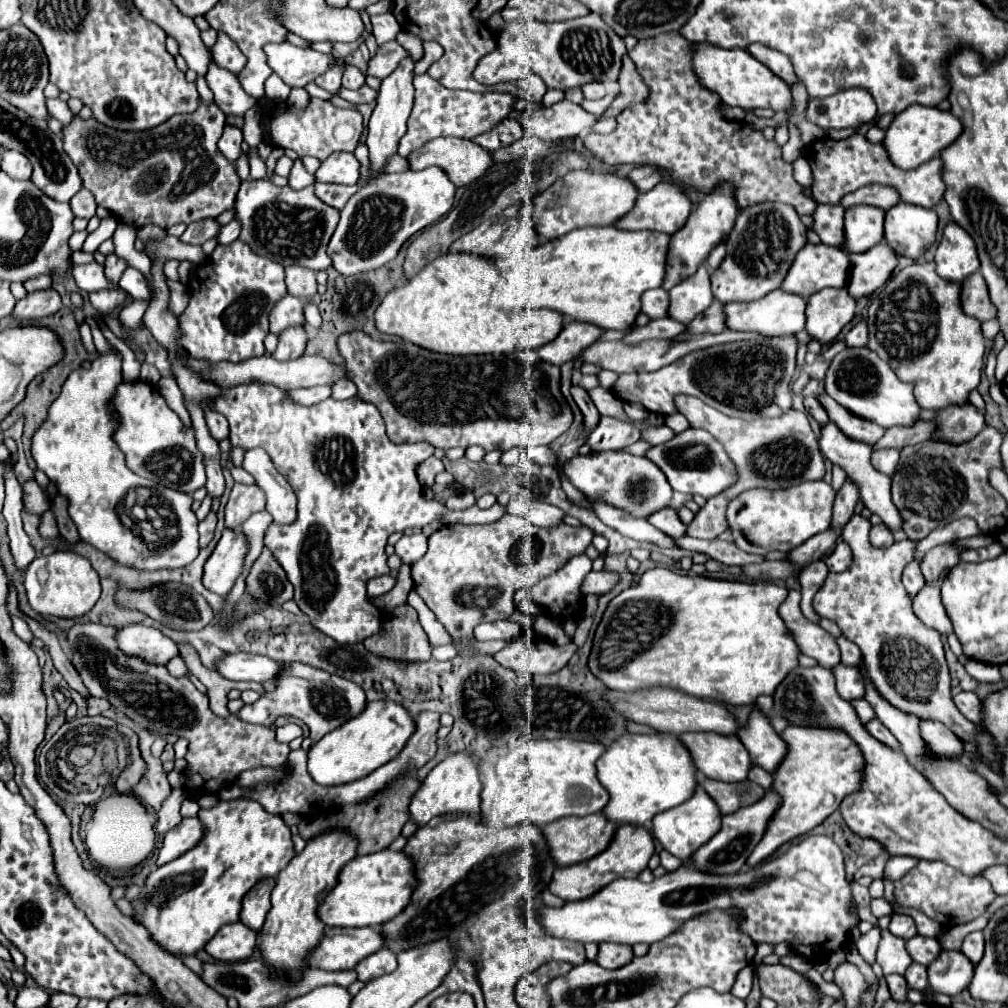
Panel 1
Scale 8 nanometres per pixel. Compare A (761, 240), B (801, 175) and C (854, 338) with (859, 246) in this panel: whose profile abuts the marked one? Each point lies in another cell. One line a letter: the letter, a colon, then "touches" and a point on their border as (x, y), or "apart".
A: apart
B: apart
C: apart

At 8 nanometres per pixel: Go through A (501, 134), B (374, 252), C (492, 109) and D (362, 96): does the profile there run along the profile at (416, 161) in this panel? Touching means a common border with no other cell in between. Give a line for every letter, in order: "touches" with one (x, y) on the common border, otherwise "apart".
A: touches (480, 147)
B: touches (438, 168)
C: touches (438, 137)
D: apart

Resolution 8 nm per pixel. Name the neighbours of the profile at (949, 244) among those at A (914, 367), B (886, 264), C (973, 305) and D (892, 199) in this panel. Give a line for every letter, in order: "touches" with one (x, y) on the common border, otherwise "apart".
A: touches (943, 278)
B: apart
C: touches (970, 275)
D: apart

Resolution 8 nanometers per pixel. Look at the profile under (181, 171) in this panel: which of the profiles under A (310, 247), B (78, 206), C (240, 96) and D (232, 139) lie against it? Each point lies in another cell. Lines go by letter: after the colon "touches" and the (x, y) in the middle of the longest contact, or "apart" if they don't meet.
A: touches (236, 195)
B: touches (91, 194)
C: touches (219, 108)
D: touches (220, 151)

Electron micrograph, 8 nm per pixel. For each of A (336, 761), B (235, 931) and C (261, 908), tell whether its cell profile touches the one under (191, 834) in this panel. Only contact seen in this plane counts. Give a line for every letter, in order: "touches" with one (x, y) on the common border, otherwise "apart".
A: apart
B: apart
C: apart

